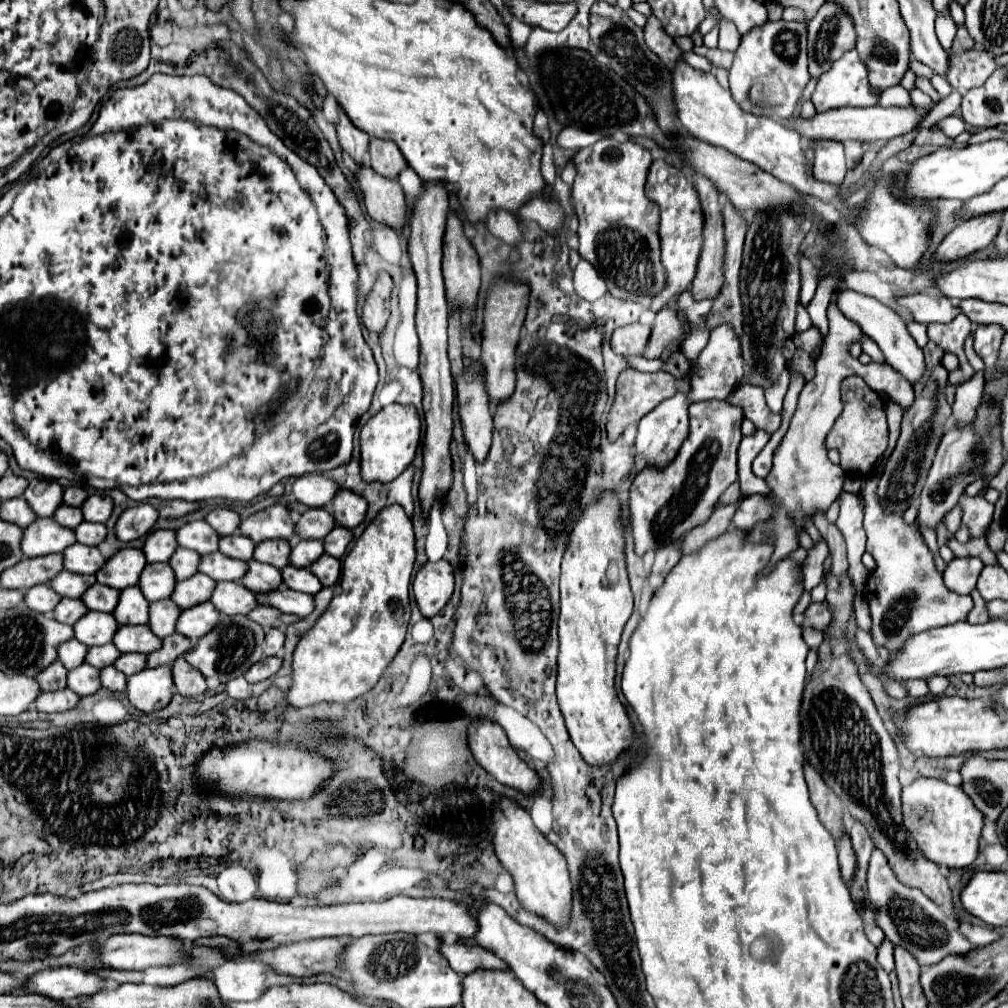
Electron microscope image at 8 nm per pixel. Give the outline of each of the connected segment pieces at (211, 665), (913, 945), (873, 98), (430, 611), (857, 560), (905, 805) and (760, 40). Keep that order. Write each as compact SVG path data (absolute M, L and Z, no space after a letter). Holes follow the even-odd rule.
M222 615L220 625L214 627L202 639L198 639L196 647L184 653L184 659L188 659L188 663L196 667L206 679L218 679L220 683L228 683L230 679L244 675L254 663L258 663L264 657L264 637L266 631L262 625L252 623L246 615L234 615L234 641L232 641L232 617Z
M880 849L872 851L868 867L868 893L870 903L876 903L876 907L880 907L880 915L876 915L876 925L884 931L886 939L892 941L892 945L900 945L910 951L920 965L934 965L950 953L964 955L974 949L970 947L966 937L960 935L956 919L944 915L940 907L920 889L912 889L896 879Z
M856 49L844 53L836 63L832 63L832 69L820 77L812 101L816 105L816 111L850 105L876 105L878 95L870 91L868 71L860 61Z
M446 559L424 563L412 583L416 603L424 617L434 617L454 593L454 569Z
M842 493L838 503L840 503L840 515L838 515L836 525L842 531L846 539L846 547L848 547L848 561L850 561L848 575L854 581L856 591L862 593L868 579L868 569L862 565L862 555L866 551L866 535L864 535L864 525L862 525L864 507L858 495L854 493Z
M918 777L902 789L902 817L912 839L930 861L952 869L962 869L972 865L976 859L984 815L960 787L948 785L940 779Z
M768 21L764 27L758 27L750 31L748 35L742 37L740 47L736 49L734 63L730 67L730 91L732 97L738 101L738 105L746 111L758 113L758 115L768 115L772 119L786 119L792 117L796 105L800 103L802 89L806 87L810 75L808 75L808 57L806 57L806 27L798 21ZM776 73L786 87L786 101L782 105L774 105L770 109L758 109L748 97L750 85L754 79L760 75Z

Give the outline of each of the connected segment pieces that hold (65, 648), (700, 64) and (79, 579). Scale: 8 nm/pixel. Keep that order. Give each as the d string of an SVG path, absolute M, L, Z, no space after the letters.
M70 639L58 647L58 659L64 663L66 669L74 669L82 665L86 659L86 653L88 653L88 647L84 647L84 643L76 639Z
M684 53L682 55L682 61L688 61L692 67L696 67L696 69L702 69L702 71L712 71L714 67L712 67L712 63L708 63L708 59L706 57L700 57L700 55L696 55L696 53Z
M62 571L58 577L54 577L50 581L52 589L62 595L62 597L70 597L70 599L80 599L84 595L84 589L92 587L96 583L94 575L76 575L70 571Z

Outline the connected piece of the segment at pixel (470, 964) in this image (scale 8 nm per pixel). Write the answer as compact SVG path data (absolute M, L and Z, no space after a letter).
M440 943L440 953L448 959L448 965L460 973L468 975L476 969L506 969L506 963L498 959L494 953L482 949L480 945L464 945L464 943Z

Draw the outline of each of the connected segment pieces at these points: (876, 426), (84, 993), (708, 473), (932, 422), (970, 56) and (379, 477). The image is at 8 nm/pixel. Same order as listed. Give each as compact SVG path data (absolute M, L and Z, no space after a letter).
M848 377L842 381L842 403L844 411L836 419L834 427L826 435L826 447L834 447L840 451L840 467L848 475L868 475L882 457L882 453L888 447L888 425L886 425L886 413L884 413L884 401L882 397L872 391L864 379L860 377Z
M76 967L44 969L28 977L24 991L44 995L56 1001L70 1001L76 997L90 997L104 989L104 979L96 973L86 973Z
M702 401L690 405L690 435L682 443L676 459L668 463L664 471L652 471L652 467L648 467L648 471L640 471L636 475L630 489L630 523L634 529L634 547L638 555L644 555L650 547L676 543L684 533L702 525L712 515L722 491L738 479L738 445L742 441L742 419L744 411L740 411L736 405L730 405L728 401Z
M928 341L928 345L924 347L926 371L920 377L920 383L916 383L916 389L914 389L916 399L914 399L912 407L908 407L908 411L904 411L902 431L900 431L896 449L892 451L890 459L886 461L886 467L884 467L880 485L878 485L878 495L880 495L886 511L906 511L914 503L914 493L916 493L916 501L918 501L924 481L928 477L932 459L936 455L936 447L938 447L938 443L946 431L946 423L952 415L952 409L946 403L946 395L944 395L944 389L948 385L948 371L942 365L942 357L944 357L944 351L940 351L940 347L936 347L936 343Z
M962 51L950 53L950 69L948 69L948 83L958 91L968 91L980 87L996 69L998 65L990 57L988 51Z
M392 403L378 411L360 431L360 451L362 451L362 477L366 481L388 483L396 479L416 457L420 443L420 417L414 405Z

